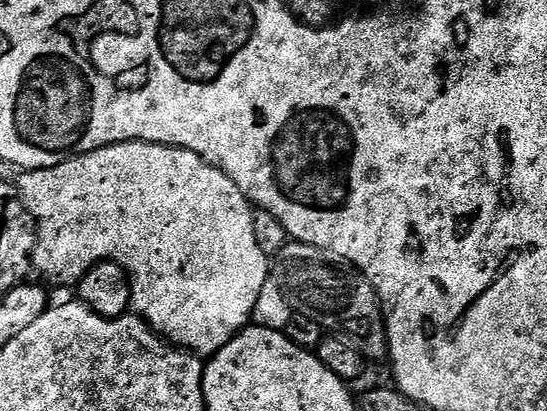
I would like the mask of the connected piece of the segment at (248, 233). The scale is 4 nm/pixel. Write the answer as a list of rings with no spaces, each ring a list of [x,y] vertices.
[[[122,141],[118,145],[109,145],[91,153],[83,153],[80,157],[69,158],[50,169],[28,169],[19,172],[17,176],[16,184],[22,201],[34,216],[34,224],[38,226],[38,246],[34,248],[33,268],[37,272],[39,269],[48,280],[55,281],[58,285],[74,287],[96,263],[115,261],[117,265],[124,267],[130,282],[133,312],[169,344],[188,349],[203,359],[209,359],[219,353],[236,334],[251,324],[260,291],[263,290],[264,283],[272,277],[272,265],[266,253],[260,251],[260,243],[256,241],[255,210],[251,202],[246,200],[240,187],[236,187],[236,183],[223,169],[217,169],[200,155],[187,149],[177,149],[174,145]]]

